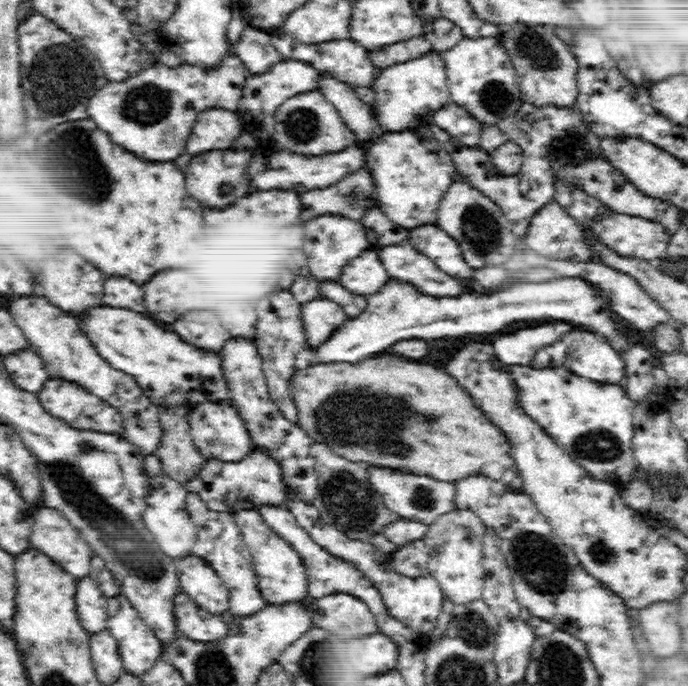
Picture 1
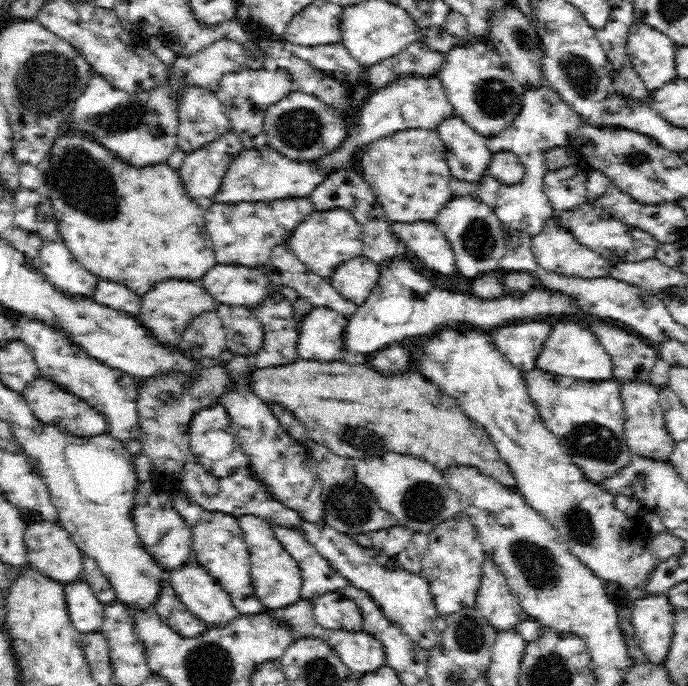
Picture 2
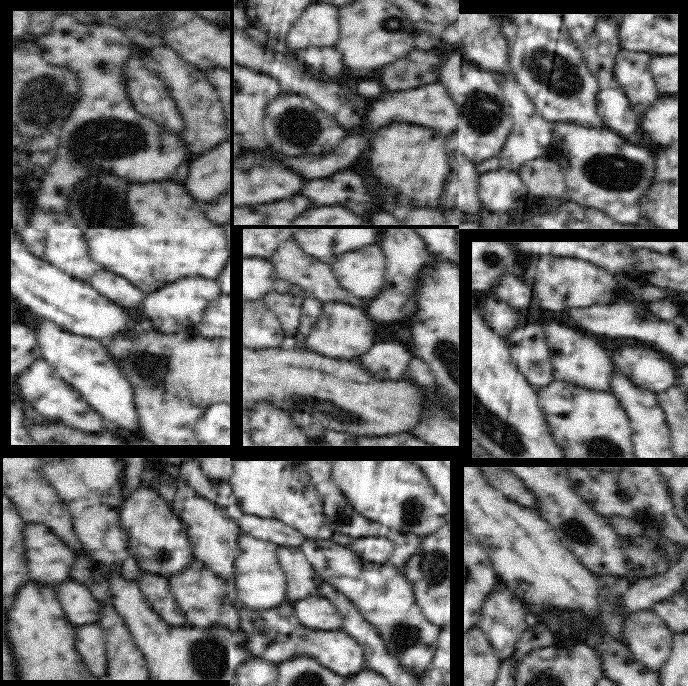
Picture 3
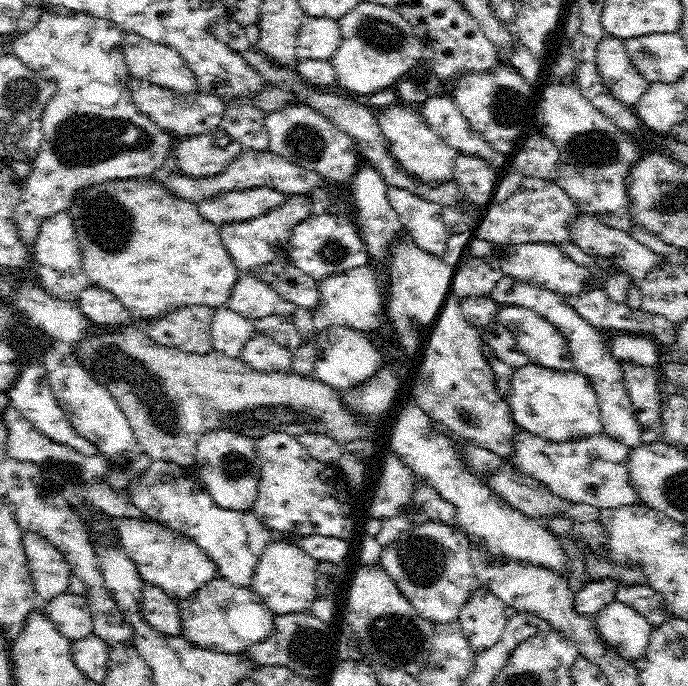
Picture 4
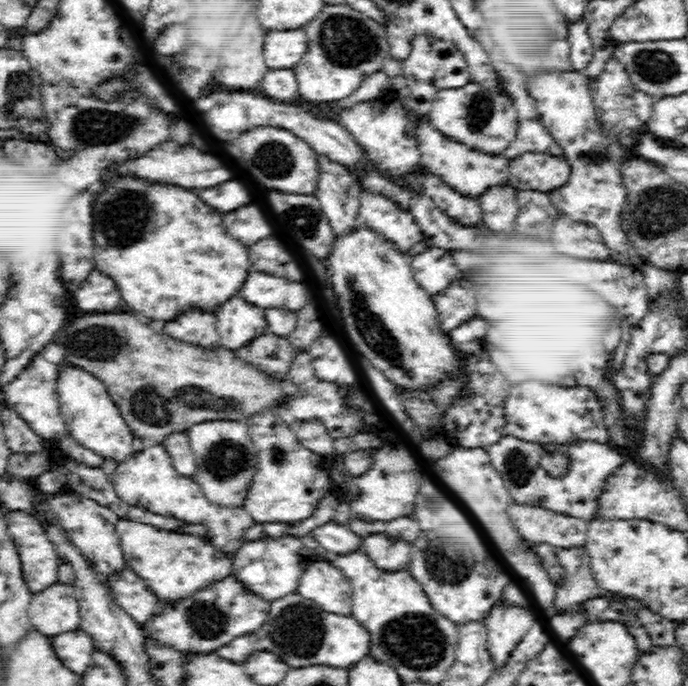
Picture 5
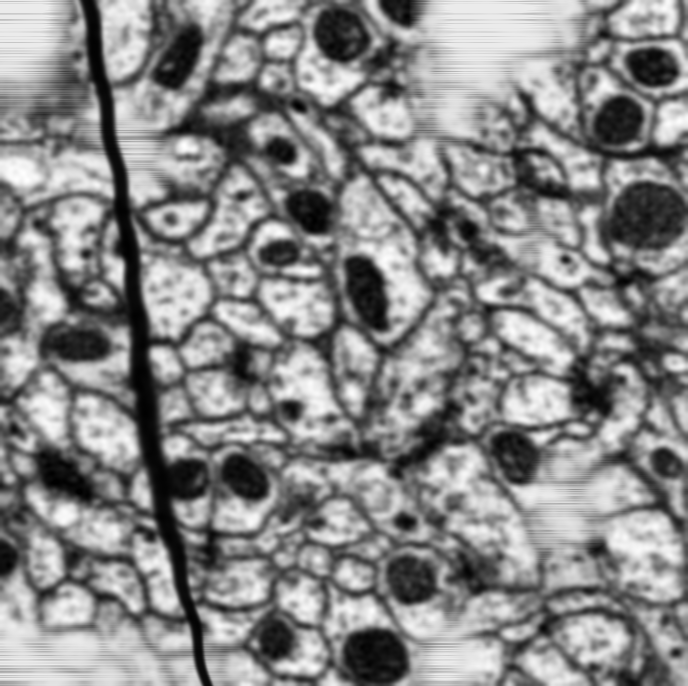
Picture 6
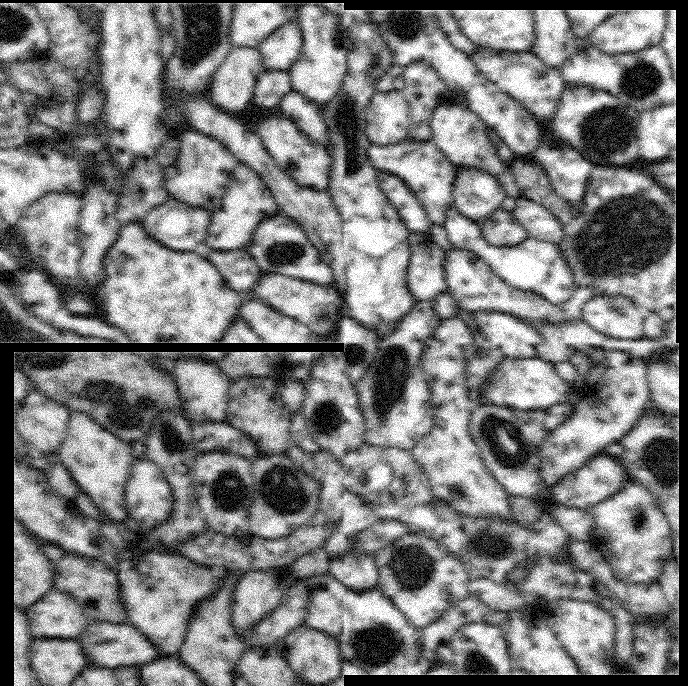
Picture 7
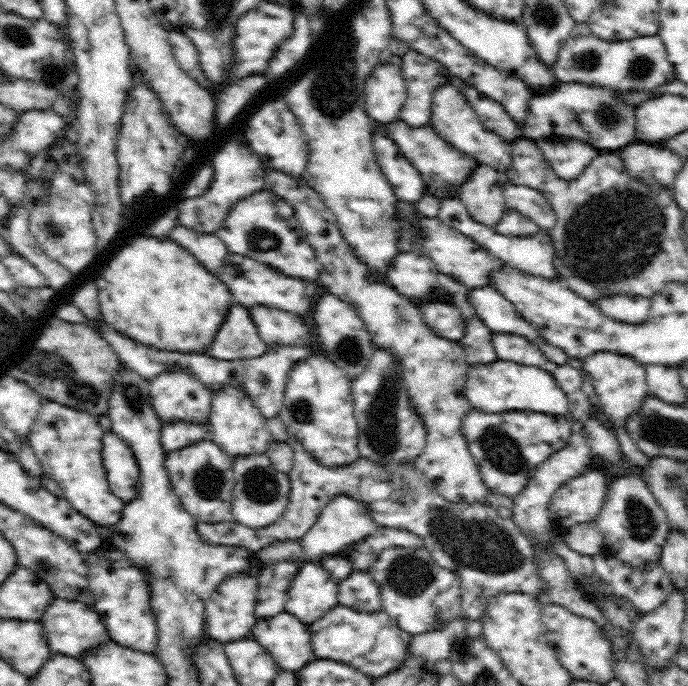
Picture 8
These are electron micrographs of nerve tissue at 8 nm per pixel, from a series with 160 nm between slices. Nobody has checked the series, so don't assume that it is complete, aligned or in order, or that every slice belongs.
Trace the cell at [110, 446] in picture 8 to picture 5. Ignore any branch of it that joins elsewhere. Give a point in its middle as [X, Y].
[147, 478]

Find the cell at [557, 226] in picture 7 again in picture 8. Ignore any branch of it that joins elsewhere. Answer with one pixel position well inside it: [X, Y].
[532, 203]

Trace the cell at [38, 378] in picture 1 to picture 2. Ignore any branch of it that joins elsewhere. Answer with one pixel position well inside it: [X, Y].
[16, 364]

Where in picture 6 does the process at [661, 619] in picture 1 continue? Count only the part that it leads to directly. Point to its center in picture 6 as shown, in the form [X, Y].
[602, 643]

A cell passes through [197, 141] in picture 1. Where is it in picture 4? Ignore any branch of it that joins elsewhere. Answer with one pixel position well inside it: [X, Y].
[162, 64]

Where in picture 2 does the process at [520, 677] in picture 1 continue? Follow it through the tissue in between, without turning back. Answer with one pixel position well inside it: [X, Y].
[504, 670]

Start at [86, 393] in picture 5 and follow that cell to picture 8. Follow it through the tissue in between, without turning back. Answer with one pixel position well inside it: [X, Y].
[69, 445]

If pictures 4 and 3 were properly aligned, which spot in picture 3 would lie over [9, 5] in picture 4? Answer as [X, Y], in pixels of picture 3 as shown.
[18, 15]

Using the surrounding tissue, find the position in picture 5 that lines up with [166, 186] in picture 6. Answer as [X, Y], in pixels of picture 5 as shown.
[204, 166]

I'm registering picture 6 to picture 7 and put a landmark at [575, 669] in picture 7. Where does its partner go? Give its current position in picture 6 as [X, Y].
[576, 683]

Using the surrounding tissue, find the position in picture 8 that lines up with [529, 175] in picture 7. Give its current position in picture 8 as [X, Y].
[531, 157]

